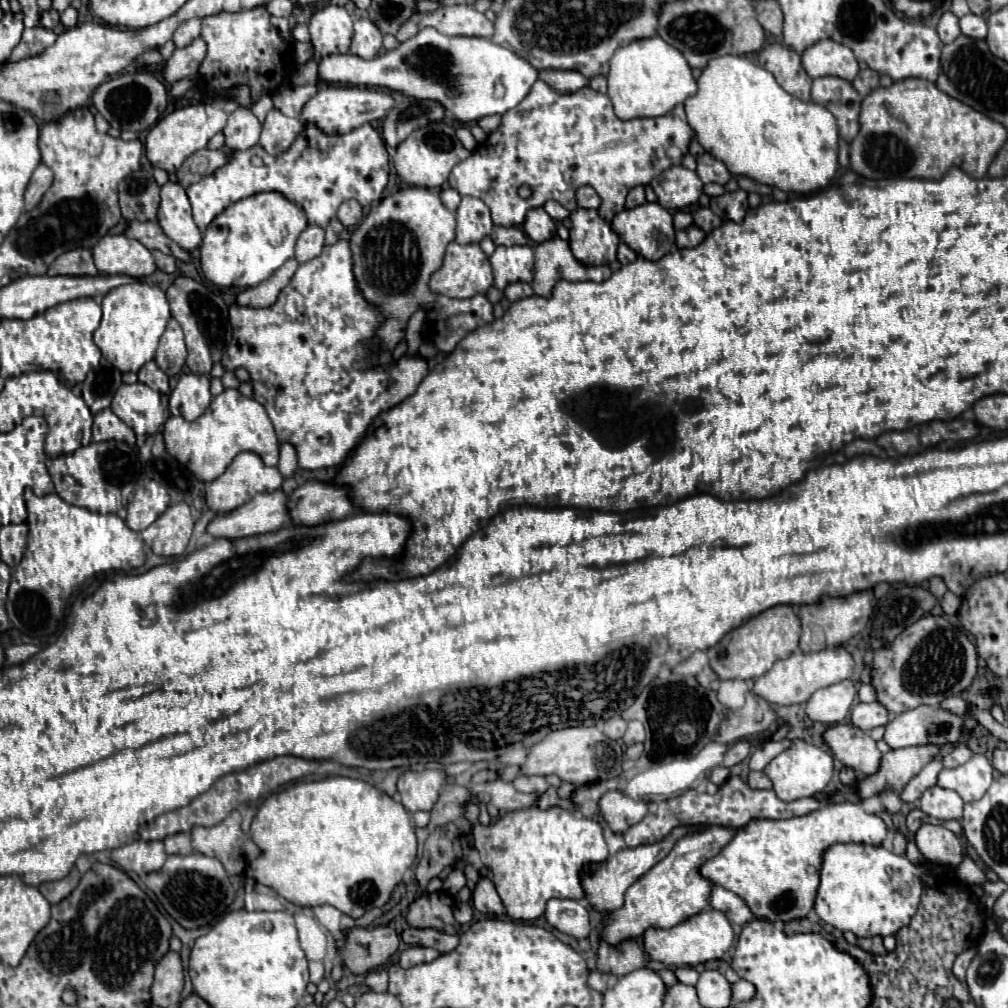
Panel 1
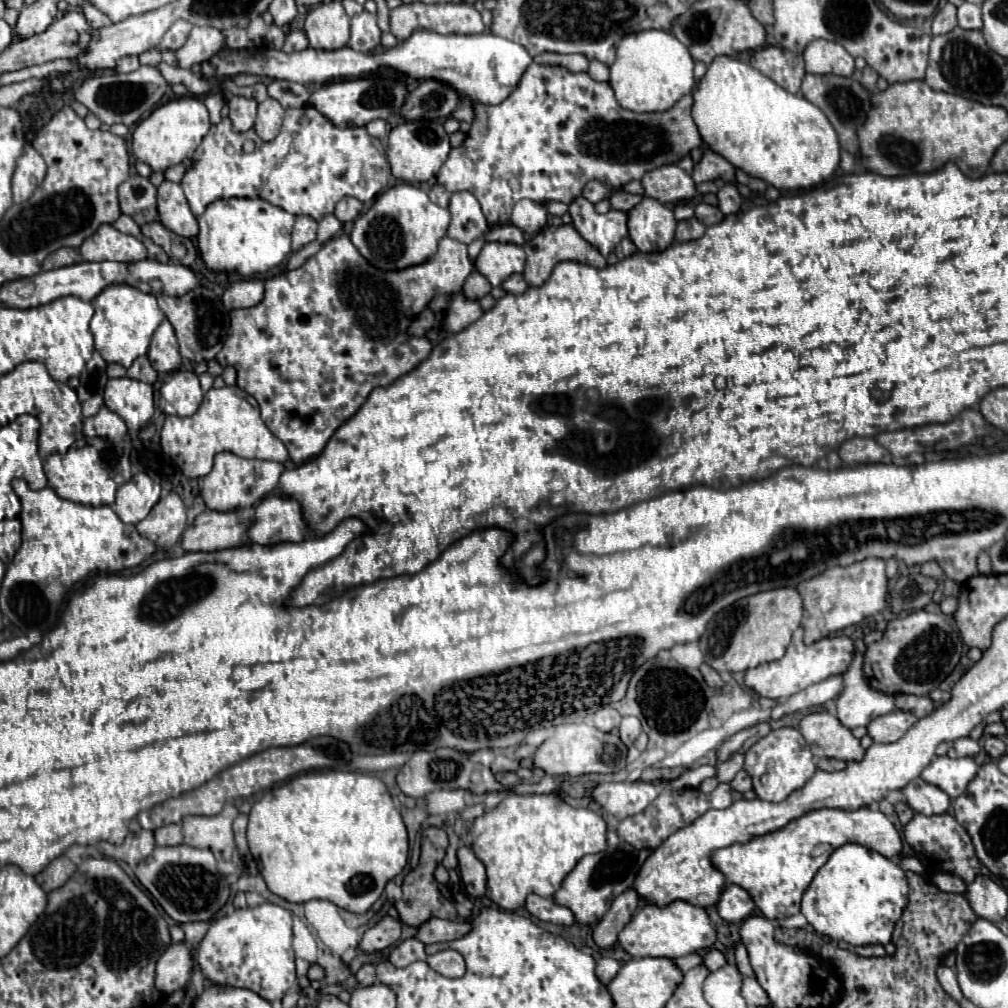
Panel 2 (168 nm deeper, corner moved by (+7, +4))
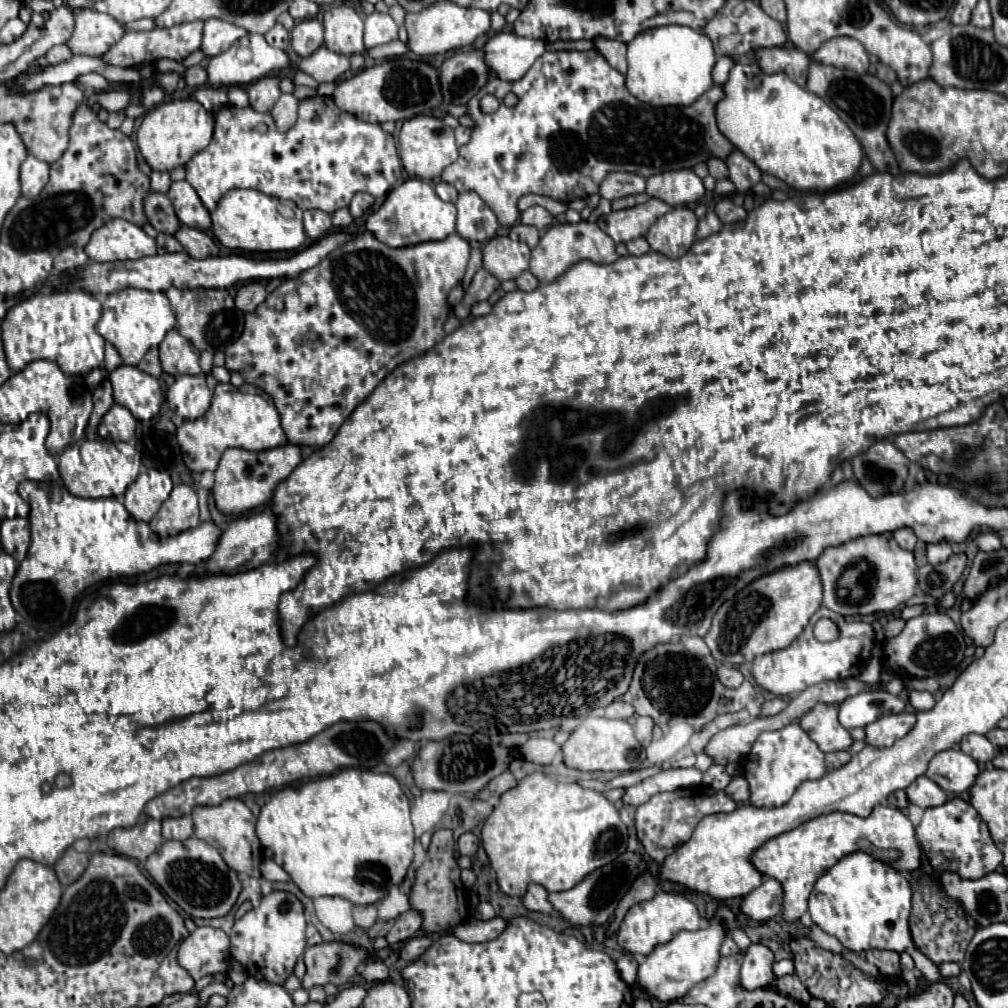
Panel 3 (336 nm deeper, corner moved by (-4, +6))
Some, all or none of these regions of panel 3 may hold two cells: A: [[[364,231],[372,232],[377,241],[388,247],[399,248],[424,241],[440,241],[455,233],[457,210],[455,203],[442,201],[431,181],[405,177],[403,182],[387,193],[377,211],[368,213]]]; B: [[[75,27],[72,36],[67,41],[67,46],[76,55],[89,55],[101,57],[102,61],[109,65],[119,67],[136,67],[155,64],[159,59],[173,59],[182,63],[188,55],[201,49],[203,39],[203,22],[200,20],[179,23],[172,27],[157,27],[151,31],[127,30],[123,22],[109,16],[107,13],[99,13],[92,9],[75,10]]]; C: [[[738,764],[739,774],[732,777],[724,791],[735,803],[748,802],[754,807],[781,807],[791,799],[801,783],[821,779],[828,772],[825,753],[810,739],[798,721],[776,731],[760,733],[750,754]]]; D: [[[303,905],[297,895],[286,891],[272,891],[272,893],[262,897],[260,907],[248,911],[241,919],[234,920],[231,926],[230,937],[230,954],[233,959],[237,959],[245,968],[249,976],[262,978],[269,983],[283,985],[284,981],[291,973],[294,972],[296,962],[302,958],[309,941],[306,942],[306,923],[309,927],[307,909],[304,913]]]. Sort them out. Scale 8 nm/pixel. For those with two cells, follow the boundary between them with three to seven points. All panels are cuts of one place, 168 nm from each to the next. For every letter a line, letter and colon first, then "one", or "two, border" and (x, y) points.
A: one
B: two, border (127, 30), (114, 44), (100, 56)
C: two, border (738, 774), (747, 783), (749, 791), (748, 802)
D: one

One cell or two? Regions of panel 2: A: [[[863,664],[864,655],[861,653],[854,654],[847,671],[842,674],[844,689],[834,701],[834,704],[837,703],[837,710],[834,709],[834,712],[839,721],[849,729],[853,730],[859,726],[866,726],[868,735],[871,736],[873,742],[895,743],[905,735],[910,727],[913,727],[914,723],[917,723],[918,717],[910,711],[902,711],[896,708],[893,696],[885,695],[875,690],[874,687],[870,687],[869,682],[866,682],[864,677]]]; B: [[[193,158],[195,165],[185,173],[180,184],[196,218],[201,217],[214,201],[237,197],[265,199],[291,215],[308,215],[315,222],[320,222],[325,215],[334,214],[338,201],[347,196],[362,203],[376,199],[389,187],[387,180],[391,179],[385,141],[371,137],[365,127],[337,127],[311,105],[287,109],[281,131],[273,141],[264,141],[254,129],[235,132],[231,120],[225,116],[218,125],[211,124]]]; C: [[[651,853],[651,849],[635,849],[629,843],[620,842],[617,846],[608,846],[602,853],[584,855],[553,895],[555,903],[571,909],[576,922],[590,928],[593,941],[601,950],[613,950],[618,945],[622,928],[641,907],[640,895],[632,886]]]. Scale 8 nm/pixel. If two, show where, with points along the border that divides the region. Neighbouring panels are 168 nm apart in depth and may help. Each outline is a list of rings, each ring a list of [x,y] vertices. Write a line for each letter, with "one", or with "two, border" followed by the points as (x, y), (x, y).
A: two, border (896, 708), (887, 714), (873, 718), (866, 726)
B: one
C: two, border (631, 888), (625, 889), (609, 905), (602, 917), (590, 928)

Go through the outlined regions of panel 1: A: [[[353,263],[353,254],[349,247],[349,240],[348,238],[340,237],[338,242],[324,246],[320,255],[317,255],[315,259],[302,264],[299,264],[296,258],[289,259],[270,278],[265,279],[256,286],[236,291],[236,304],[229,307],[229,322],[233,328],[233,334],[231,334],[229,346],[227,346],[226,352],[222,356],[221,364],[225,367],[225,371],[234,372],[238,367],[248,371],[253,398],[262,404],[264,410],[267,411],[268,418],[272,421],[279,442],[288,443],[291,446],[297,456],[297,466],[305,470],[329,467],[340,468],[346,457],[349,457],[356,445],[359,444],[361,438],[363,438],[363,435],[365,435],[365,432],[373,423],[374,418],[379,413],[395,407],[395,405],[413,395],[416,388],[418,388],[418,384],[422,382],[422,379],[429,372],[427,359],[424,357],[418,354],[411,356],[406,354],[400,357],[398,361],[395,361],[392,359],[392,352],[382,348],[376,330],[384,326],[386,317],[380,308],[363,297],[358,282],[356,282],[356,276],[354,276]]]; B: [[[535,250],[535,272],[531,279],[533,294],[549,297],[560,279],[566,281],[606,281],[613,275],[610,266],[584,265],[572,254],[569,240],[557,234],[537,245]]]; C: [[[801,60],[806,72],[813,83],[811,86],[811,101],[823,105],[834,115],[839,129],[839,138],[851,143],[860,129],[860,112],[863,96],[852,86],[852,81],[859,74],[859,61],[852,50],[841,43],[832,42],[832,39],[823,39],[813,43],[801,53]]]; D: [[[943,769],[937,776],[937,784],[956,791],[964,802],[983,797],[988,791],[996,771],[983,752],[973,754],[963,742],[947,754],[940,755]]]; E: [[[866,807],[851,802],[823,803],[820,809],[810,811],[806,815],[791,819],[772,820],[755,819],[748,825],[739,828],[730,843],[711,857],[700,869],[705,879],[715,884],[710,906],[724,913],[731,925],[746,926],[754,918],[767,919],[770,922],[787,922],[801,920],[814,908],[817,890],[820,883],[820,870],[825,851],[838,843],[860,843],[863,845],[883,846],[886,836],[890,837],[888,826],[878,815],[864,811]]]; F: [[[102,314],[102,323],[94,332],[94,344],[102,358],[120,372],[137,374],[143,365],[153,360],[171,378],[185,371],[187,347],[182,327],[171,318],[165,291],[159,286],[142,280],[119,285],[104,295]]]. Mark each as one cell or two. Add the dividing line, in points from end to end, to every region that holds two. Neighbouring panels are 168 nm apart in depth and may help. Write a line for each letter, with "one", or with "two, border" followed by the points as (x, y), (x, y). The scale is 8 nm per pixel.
A: two, border (299, 264), (279, 291), (275, 301), (269, 306), (252, 307), (236, 304)
B: one
C: two, border (813, 80), (818, 76), (833, 75), (851, 82)
D: two, border (973, 754), (961, 764), (951, 768), (943, 768)
E: two, border (715, 885), (719, 884), (735, 892), (745, 902), (755, 917)
F: two, border (170, 317), (163, 333), (158, 339), (153, 359)

